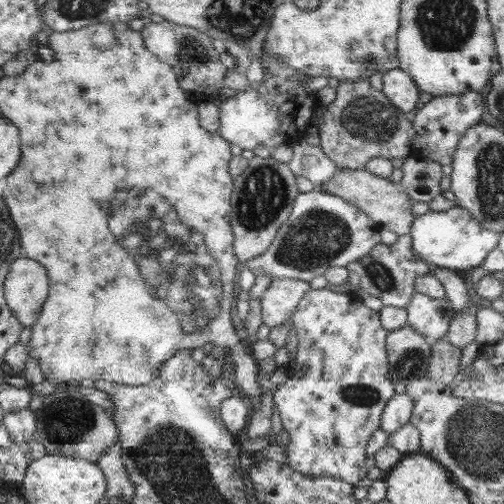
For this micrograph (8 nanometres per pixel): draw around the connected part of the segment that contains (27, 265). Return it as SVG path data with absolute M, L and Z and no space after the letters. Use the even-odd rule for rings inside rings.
M20 258L12 264L4 282L8 305L24 326L32 327L40 319L42 308L49 298L50 282L45 266L37 260Z

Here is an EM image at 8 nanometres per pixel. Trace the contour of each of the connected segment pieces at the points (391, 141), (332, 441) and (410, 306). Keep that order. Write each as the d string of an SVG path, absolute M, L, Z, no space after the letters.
M367 78L345 83L340 80L335 90L335 100L325 106L327 111L316 127L319 132L320 150L329 158L337 169L363 169L366 162L373 158L383 158L389 162L400 159L405 161L412 152L414 130L410 124L410 114L400 112L381 92L377 92L368 84Z
M324 287L321 289L309 289L303 298L297 303L295 311L291 313L289 324L295 328L297 339L296 351L297 354L294 360L289 360L285 366L287 372L287 380L283 384L275 386L271 392L272 403L278 410L278 415L281 421L282 430L287 432L289 440L285 446L285 454L287 454L286 465L292 468L295 472L304 475L316 476L330 476L336 477L339 480L347 482L347 484L357 484L361 478L366 476L367 467L365 467L365 444L369 436L374 430L380 426L381 412L385 403L394 395L393 383L387 378L387 356L385 351L385 338L388 330L381 327L379 323L379 315L377 311L369 309L363 305L361 300L355 297L352 293L337 293L331 290L326 290Z
M413 293L404 309L407 323L430 342L446 335L454 315L447 298L433 299L421 293Z

